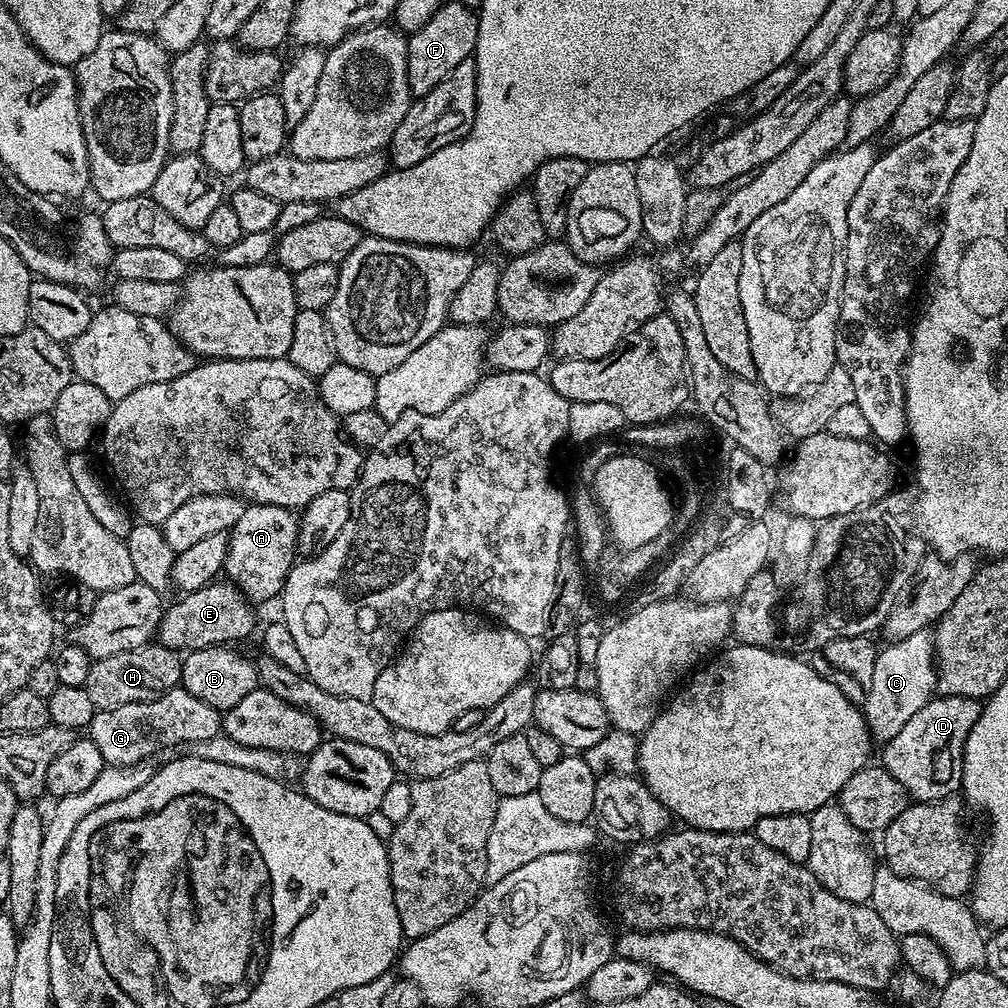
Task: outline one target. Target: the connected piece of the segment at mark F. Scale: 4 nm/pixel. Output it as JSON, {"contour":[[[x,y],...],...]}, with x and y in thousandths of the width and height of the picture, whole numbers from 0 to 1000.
{"contour":[[[441,2],[419,26],[419,30],[408,33],[404,37],[405,41],[405,80],[410,96],[416,97],[427,93],[454,62],[465,59],[471,53],[472,43],[474,42],[474,26],[476,25],[475,15],[469,9],[463,8],[458,2]]]}

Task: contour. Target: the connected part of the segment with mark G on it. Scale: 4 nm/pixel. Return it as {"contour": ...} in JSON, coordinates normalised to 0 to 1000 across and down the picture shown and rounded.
{"contour":[[[176,681],[165,688],[161,688],[157,694],[117,700],[113,704],[104,706],[96,705],[87,718],[85,726],[93,736],[93,740],[97,742],[97,748],[101,748],[104,759],[113,762],[128,762],[134,758],[140,758],[143,754],[151,754],[159,741],[175,742],[178,738],[193,740],[219,729],[220,707],[212,700],[204,700],[204,696],[192,692],[192,688],[188,688],[181,681]]]}

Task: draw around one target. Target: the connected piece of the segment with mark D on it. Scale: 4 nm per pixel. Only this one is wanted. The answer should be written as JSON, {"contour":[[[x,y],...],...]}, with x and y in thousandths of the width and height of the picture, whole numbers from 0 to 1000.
{"contour":[[[933,690],[919,696],[887,732],[876,739],[875,761],[897,782],[906,795],[928,798],[951,787],[956,767],[956,737],[972,711],[973,695],[953,690]]]}

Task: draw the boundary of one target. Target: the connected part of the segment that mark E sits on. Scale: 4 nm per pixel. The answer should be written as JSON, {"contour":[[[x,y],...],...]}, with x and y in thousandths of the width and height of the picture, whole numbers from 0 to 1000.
{"contour":[[[211,577],[200,585],[184,587],[176,599],[162,604],[157,624],[157,637],[161,642],[176,649],[186,649],[201,643],[230,641],[233,635],[242,635],[253,625],[251,600],[229,578],[218,578]]]}

